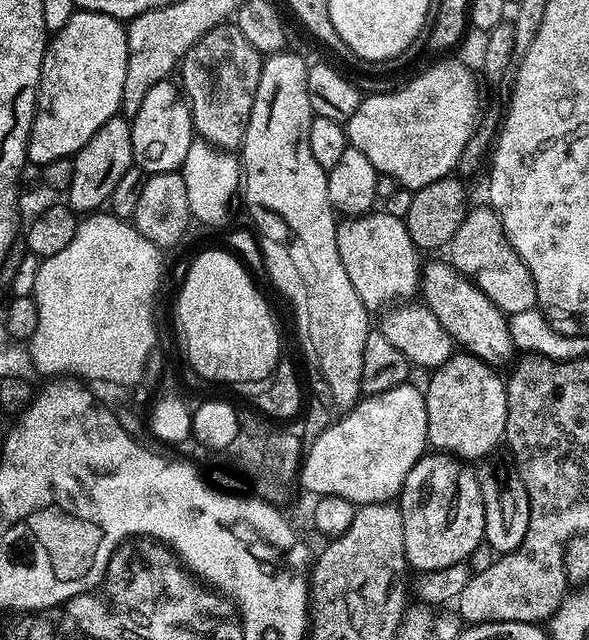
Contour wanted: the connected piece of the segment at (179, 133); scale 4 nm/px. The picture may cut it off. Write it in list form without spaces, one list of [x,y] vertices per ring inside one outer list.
[[[166,80],[154,84],[151,92],[143,96],[143,104],[139,104],[139,112],[135,112],[131,120],[133,160],[146,175],[180,171],[181,165],[187,160],[187,148],[191,148],[195,141],[190,104],[183,97],[182,91],[171,83]]]

